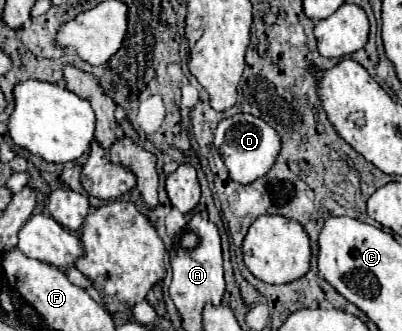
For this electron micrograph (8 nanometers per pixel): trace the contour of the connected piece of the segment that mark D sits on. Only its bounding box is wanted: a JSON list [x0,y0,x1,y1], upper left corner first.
[214,114,280,184]

